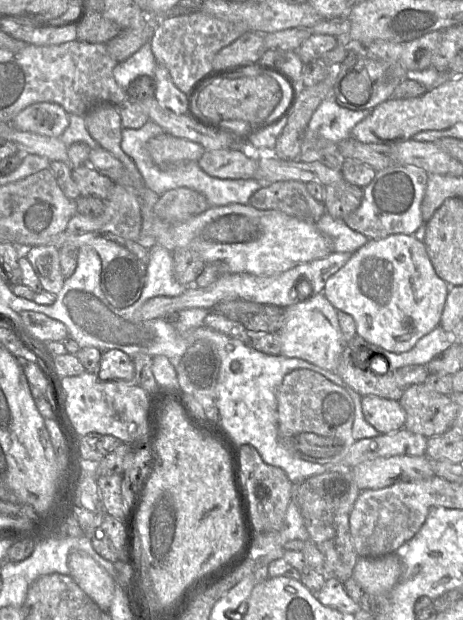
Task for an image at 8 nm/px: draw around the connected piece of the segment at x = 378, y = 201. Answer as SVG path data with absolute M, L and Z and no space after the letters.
M395 164L388 168L379 170L376 172L374 179L365 188L363 188L363 191L362 191L363 198L362 198L360 206L354 212L350 213L348 216L342 219L342 221L351 229L365 235L368 238L368 240L384 238L393 234L415 234L420 227L425 226L426 224L424 223L422 216L421 216L421 203L424 198L427 181L428 181L428 173L424 171L423 169L412 166L412 165L405 166L405 165Z

